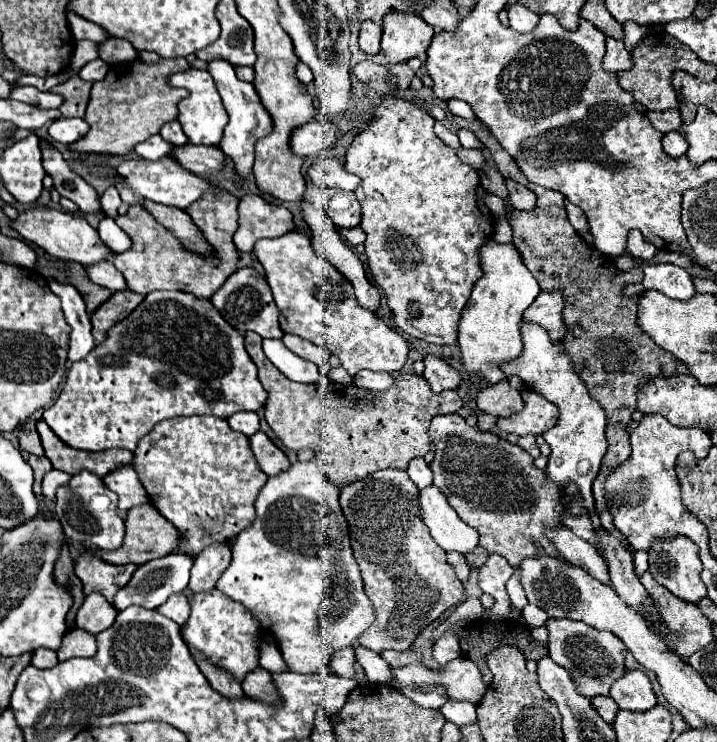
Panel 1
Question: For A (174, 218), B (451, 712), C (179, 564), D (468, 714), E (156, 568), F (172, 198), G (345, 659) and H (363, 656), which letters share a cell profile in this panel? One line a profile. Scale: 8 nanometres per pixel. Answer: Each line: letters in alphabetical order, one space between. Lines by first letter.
A
B D
C E
F
G
H

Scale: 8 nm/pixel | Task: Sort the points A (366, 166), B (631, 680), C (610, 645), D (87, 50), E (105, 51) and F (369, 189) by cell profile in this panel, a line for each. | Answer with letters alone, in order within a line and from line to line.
A F
B
C
D
E

